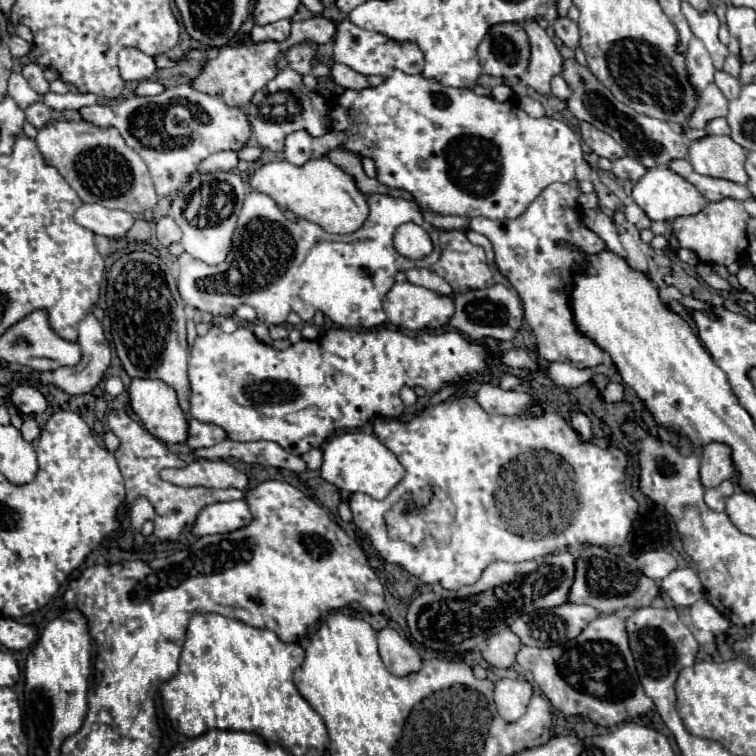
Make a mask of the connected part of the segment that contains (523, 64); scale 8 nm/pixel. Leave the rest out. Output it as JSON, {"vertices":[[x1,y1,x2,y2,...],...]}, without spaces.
{"vertices":[[496,24,478,46,484,74,502,78,522,78,530,64,530,42,524,26]]}

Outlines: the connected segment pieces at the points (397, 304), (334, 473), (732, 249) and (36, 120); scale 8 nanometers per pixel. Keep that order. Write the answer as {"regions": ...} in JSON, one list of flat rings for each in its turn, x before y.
{"regions":[[[402,282,394,284,386,294,384,312,388,322,398,328,434,330,448,324,454,314,454,302,428,288]],[[344,432,330,438,324,446,324,464,320,474,344,492,364,492,376,500,384,500,390,490,404,478,406,470,392,450,388,450,374,434]],[[724,198,720,202,710,202,702,212,694,216,680,216,672,222,672,230,678,238,680,248,692,250,700,262,706,264,732,264,744,258,748,248,746,238,746,224,748,224,748,212,744,210,744,204,734,198]],[[36,102,36,104,30,104,26,108,26,120,34,126,34,128,42,128,46,122,50,122,52,118,52,110,44,104,44,102]]]}

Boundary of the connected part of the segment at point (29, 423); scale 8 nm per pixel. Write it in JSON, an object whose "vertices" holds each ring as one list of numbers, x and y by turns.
{"vertices":[[28,416,28,418,24,418,24,424,22,424,20,432,22,432,24,440,34,442,34,440,40,436,40,426,38,426,38,422,36,422,32,416]]}

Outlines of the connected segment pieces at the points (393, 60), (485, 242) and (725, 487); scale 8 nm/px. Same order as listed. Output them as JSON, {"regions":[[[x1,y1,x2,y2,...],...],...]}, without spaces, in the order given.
{"regions":[[[348,18,338,24,338,32,336,32,336,40,334,40,334,62,342,62,366,76,378,74,382,78,388,78,392,74,392,70,402,70,406,74,418,74,424,68,424,58,416,44,410,44,410,42,400,44,394,40,388,40,384,34,368,32,364,28,354,26]],[[466,230,466,234,468,234,468,238,470,238,470,240,474,238,474,242,476,242,476,244,480,244,480,246,482,246,482,248,486,250,490,266,494,266,494,268,496,268,496,260,494,260,494,250,492,250,492,244,490,244,490,240,488,240,486,236,482,236,482,234,478,234,478,232,474,232,474,230]],[[730,480,722,482,720,486,716,488,708,488,704,492,704,502,708,504,708,508,712,508,714,512,724,512,724,504,726,504,726,498,734,492,734,484]]]}

